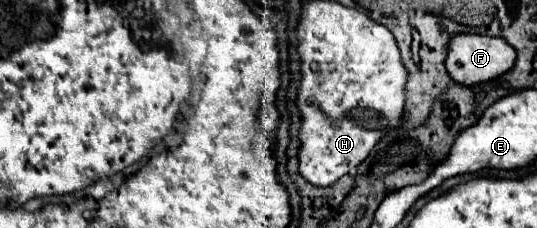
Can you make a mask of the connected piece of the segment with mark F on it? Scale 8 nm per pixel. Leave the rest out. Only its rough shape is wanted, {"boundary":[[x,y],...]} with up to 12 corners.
{"boundary":[[458,34],[446,70],[474,86],[506,74],[516,52],[504,38]]}

